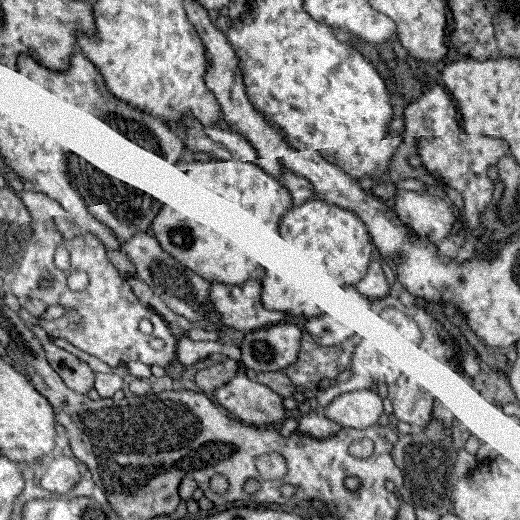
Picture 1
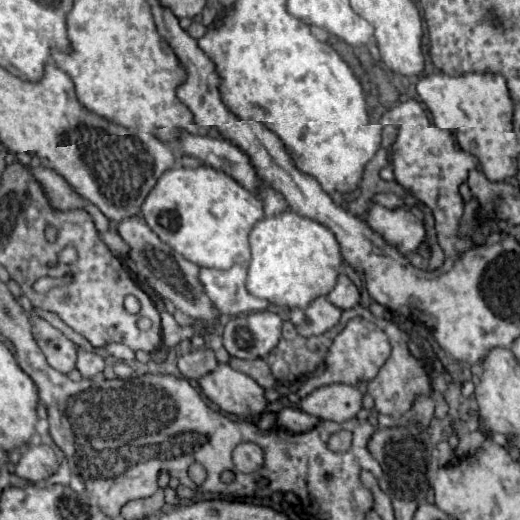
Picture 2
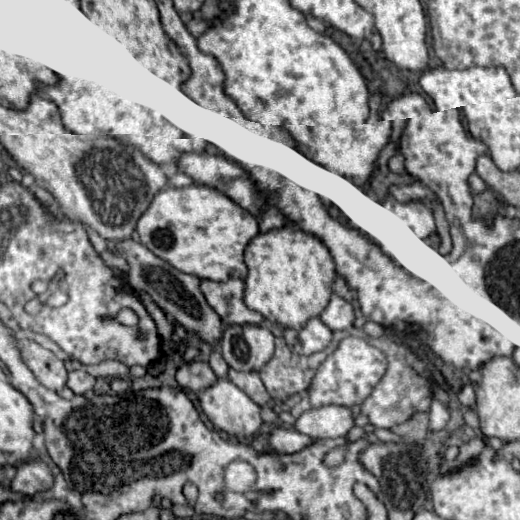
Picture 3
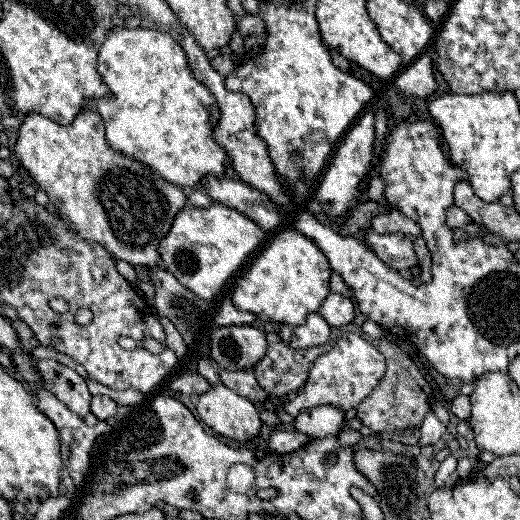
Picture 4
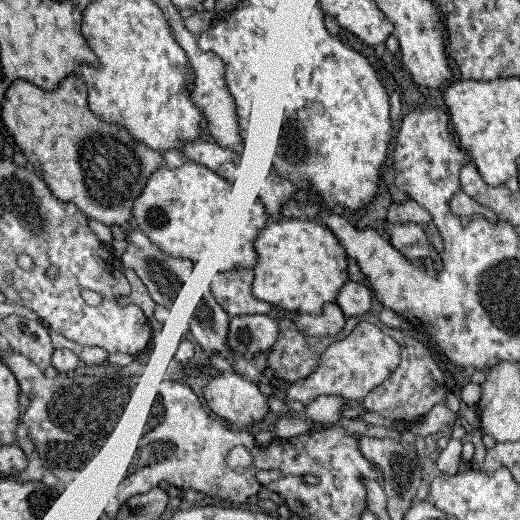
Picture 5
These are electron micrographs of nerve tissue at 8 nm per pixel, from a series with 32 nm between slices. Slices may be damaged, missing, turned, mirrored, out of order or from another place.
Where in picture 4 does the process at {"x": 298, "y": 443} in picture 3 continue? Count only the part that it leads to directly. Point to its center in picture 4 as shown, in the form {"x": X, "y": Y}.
{"x": 282, "y": 442}

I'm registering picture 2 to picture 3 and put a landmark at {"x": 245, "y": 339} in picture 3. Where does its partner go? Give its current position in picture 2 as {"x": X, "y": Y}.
{"x": 250, "y": 326}

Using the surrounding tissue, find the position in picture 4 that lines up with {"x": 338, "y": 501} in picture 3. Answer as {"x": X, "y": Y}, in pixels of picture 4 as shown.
{"x": 335, "y": 503}

